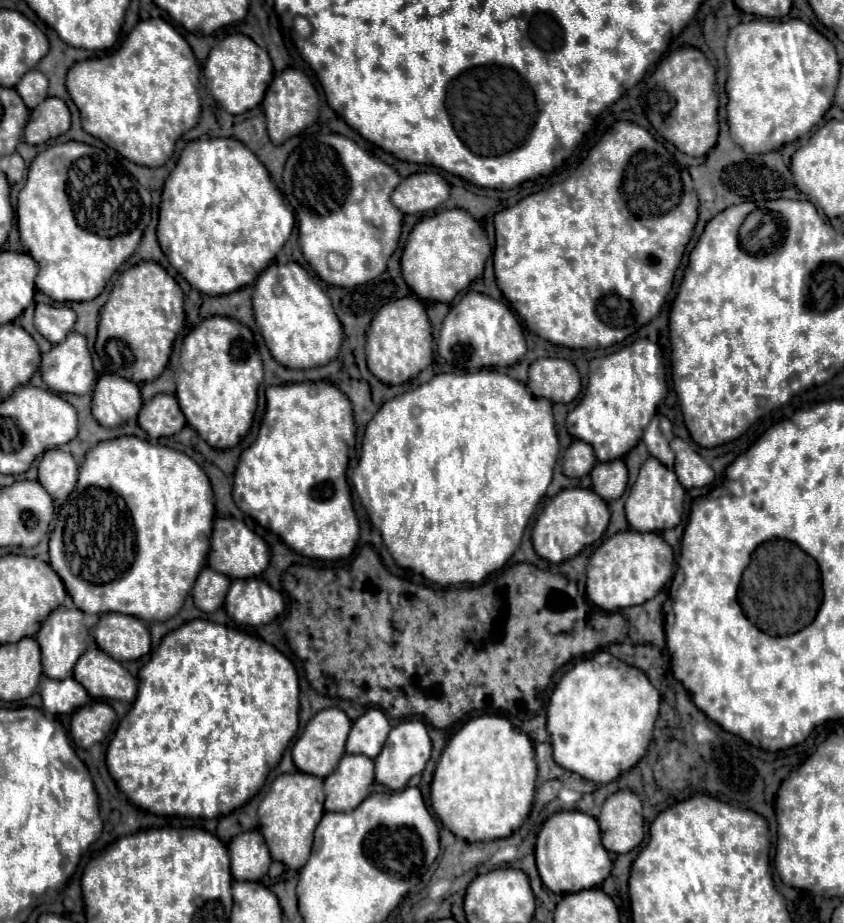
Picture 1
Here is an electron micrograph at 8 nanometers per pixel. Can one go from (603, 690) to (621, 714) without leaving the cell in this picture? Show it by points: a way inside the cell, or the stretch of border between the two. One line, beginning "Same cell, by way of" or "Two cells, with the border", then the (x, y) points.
Same cell, by way of (613, 703)

